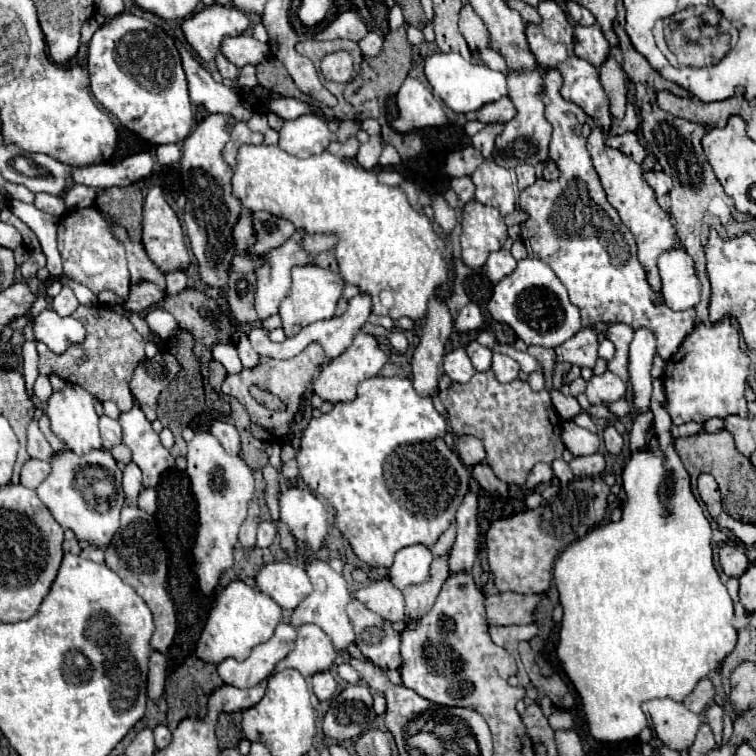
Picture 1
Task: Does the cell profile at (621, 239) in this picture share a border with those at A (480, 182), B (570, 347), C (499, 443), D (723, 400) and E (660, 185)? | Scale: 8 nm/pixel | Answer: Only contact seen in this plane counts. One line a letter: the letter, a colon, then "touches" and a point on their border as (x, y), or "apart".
A: touches (518, 198)
B: touches (590, 324)
C: apart
D: touches (682, 342)
E: apart

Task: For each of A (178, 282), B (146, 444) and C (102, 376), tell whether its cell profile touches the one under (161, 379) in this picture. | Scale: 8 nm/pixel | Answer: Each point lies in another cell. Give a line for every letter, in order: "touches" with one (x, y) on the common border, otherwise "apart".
A: apart
B: touches (143, 412)
C: touches (130, 380)

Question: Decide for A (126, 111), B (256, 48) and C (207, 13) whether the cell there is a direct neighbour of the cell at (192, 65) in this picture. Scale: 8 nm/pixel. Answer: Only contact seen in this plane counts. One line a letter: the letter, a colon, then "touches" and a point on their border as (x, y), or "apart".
A: touches (184, 71)
B: apart
C: touches (197, 57)

